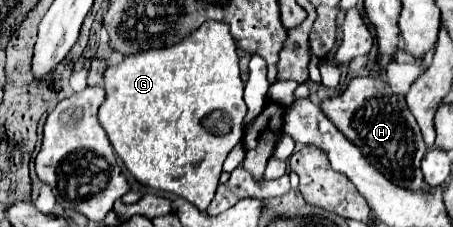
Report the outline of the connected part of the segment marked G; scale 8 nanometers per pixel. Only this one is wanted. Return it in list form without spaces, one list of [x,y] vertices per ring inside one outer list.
[[[208,21],[172,47],[138,51],[116,65],[108,65],[104,71],[104,91],[106,97],[98,109],[98,121],[126,169],[140,183],[184,197],[196,209],[206,211],[214,199],[222,163],[244,135],[244,83],[240,79],[238,53],[230,27],[220,21]]]

